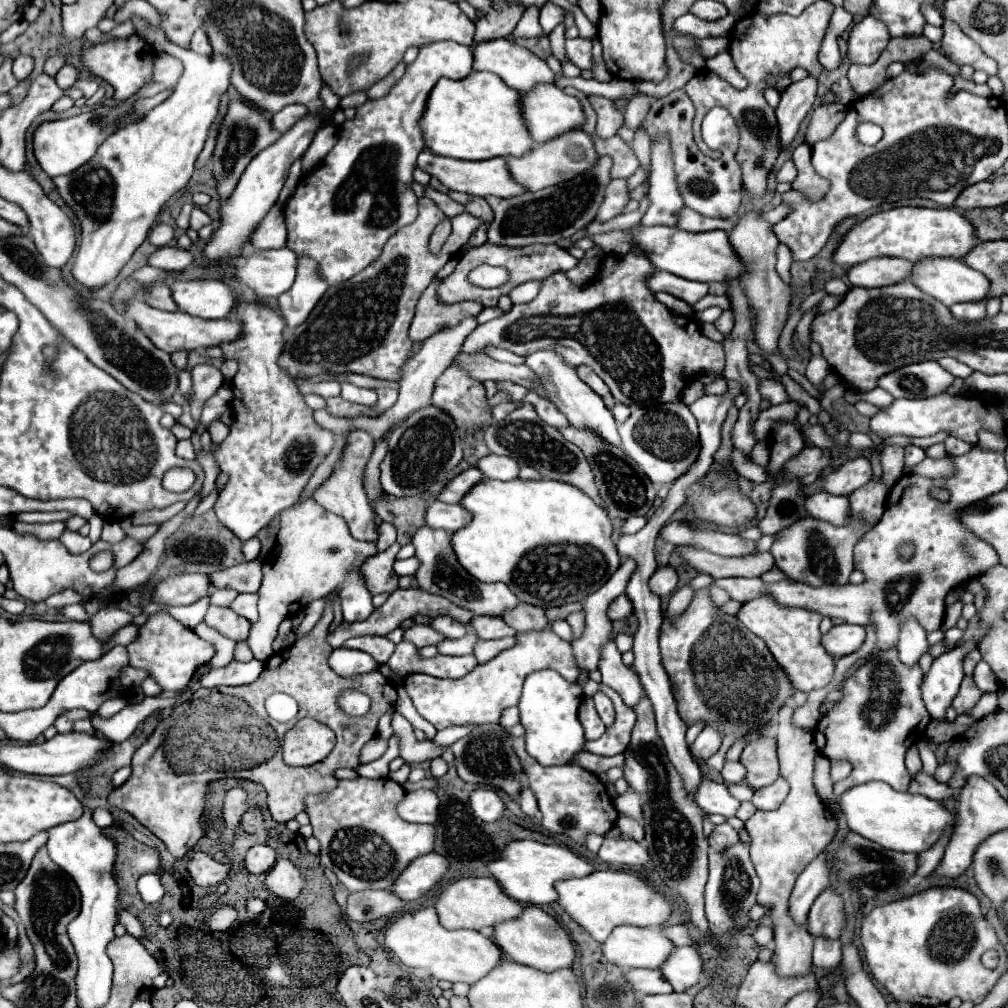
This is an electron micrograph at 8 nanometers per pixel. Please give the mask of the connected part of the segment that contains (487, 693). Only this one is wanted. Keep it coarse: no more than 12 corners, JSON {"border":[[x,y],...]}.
{"border":[[548,632],[464,678],[404,678],[436,730],[498,722],[542,668],[576,682],[570,642]]}

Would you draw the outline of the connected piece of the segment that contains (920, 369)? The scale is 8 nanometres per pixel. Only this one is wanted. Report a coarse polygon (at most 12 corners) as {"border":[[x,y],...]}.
{"border":[[938,362],[878,378],[894,398],[928,398],[954,376]]}

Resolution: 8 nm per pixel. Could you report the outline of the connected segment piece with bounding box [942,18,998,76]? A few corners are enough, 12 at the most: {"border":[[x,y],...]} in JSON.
{"border":[[944,18],[942,46],[956,64],[996,74],[996,62]]}

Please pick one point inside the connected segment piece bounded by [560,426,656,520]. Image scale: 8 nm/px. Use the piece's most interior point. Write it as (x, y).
(625, 490)

